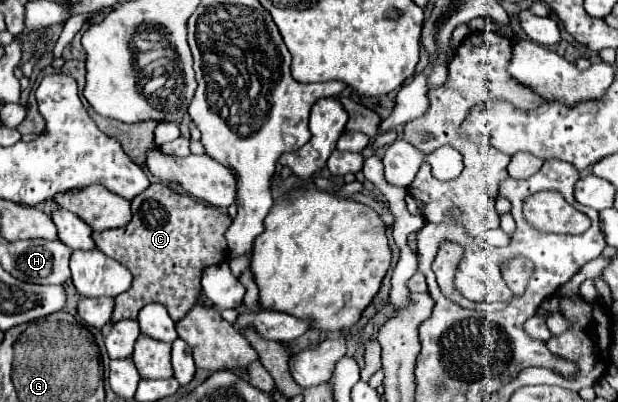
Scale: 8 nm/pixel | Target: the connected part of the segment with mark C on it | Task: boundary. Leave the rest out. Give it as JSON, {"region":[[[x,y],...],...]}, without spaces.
{"region":[[[154,182],[140,192],[140,196],[132,200],[132,220],[126,226],[94,232],[98,250],[126,266],[134,276],[132,288],[116,296],[112,324],[124,318],[136,318],[140,308],[150,302],[164,304],[174,322],[182,320],[196,304],[204,268],[224,262],[224,232],[230,222],[230,216],[218,208],[192,196],[178,194],[162,182]]]}

